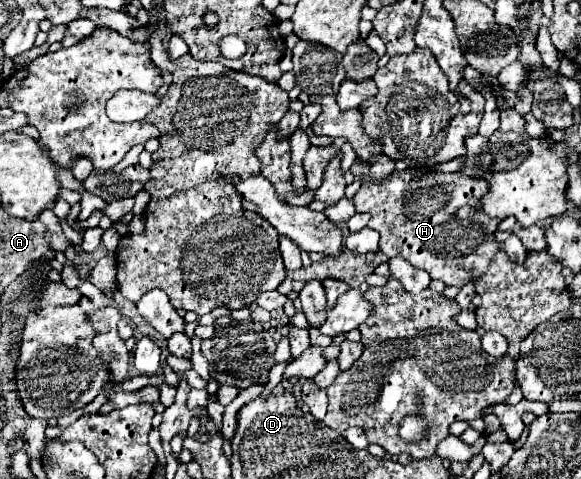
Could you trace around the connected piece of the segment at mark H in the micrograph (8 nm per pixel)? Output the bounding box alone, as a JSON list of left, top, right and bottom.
[354,167,502,287]

